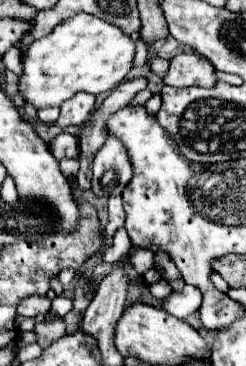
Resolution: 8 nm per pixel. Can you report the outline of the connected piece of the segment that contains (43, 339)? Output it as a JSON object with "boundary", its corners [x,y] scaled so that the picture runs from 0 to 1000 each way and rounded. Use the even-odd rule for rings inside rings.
{"boundary":[[[228,869],[211,880],[163,880],[163,885],[138,891],[138,907],[154,918],[154,940],[171,951],[195,951],[211,934],[244,929],[268,913],[260,902],[268,902],[268,891],[260,891],[260,880],[244,869]]]}

